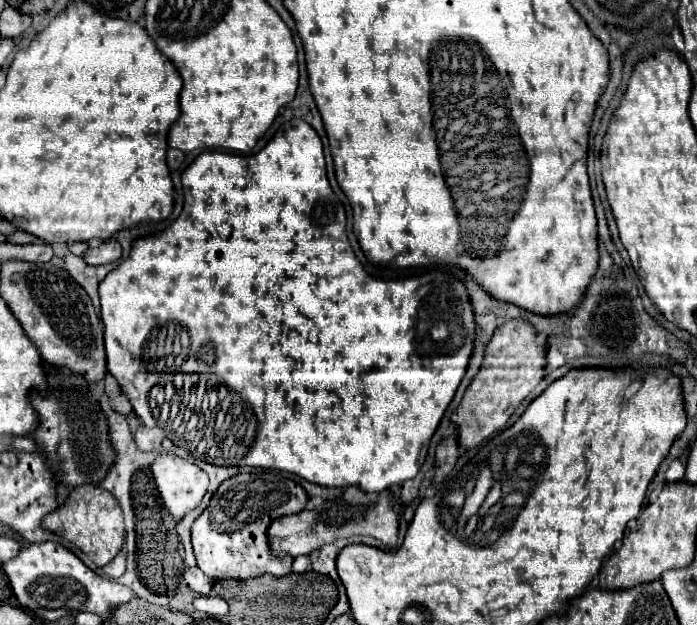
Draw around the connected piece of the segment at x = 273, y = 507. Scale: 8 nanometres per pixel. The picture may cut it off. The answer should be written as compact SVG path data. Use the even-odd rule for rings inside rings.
M264 470L264 474L236 474L224 480L214 496L210 498L208 508L192 524L192 546L198 560L198 568L212 580L250 580L264 574L286 576L292 572L292 556L276 556L268 542L268 526L272 520L298 514L306 508L308 494L292 478L286 478L278 470ZM248 496L258 496L254 506L248 506ZM260 504L266 504L266 510L258 510Z

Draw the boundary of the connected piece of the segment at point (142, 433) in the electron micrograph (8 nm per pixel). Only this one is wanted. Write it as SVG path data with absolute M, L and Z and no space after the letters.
M142 424L142 426L136 430L136 434L134 434L136 446L138 446L140 450L144 450L144 452L158 448L164 438L166 438L164 430L160 430L160 428L148 428L148 426L144 426L144 424Z

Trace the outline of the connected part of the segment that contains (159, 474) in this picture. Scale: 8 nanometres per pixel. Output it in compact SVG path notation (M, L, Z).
M162 452L150 468L160 496L176 520L180 520L188 510L198 506L202 496L206 494L206 472L196 464L182 460L180 456Z

